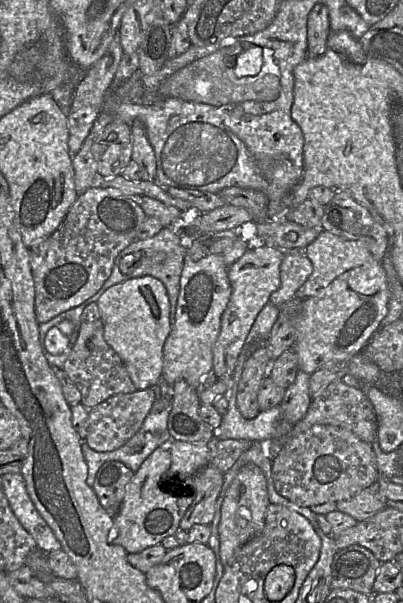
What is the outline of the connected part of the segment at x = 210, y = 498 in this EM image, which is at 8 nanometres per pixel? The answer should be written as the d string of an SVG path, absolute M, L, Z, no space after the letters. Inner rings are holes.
M209 464L189 476L191 496L194 500L180 522L180 529L188 531L195 524L210 525L215 506L223 485L223 475Z

